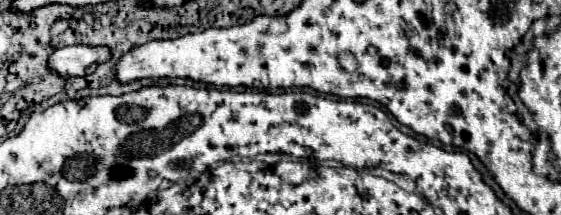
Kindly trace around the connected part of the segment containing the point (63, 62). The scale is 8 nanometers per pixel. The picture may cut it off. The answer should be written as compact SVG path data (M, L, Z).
M64 46L54 50L54 54L48 60L48 66L52 72L56 72L62 78L72 76L86 76L92 74L92 70L108 60L108 48L90 48L90 46Z

